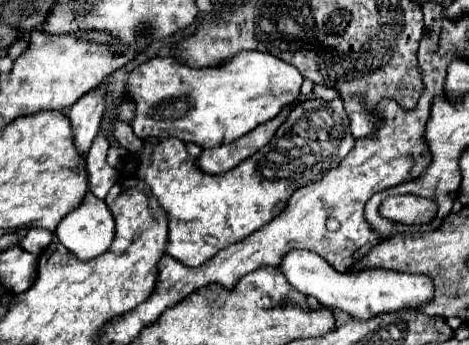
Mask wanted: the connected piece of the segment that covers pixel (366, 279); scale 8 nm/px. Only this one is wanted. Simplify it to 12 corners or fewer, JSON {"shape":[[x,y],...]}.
{"shape":[[314,251],[282,257],[288,283],[356,319],[416,309],[426,275],[338,273]]}

